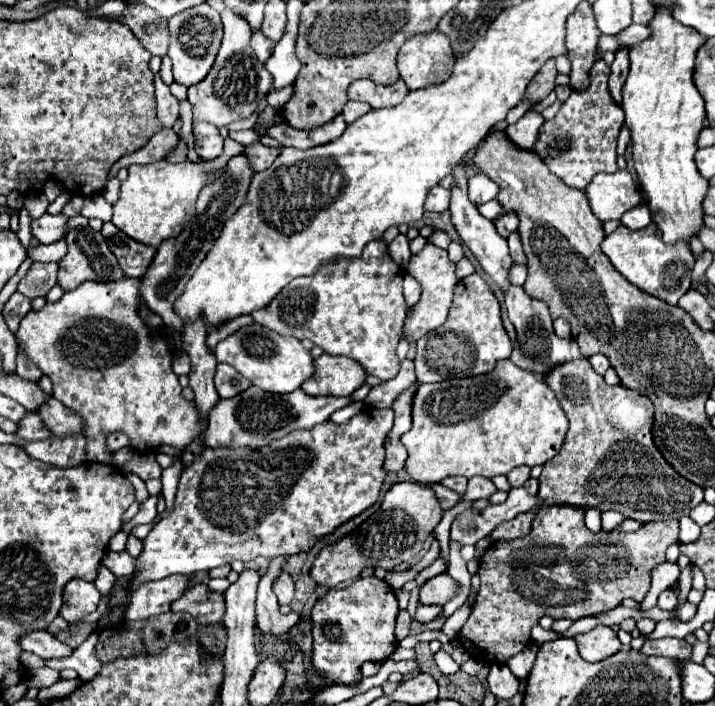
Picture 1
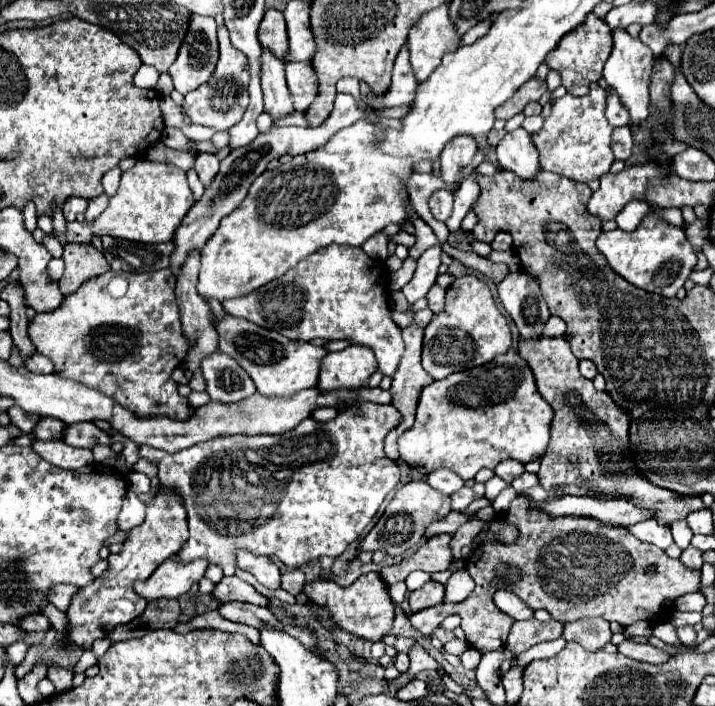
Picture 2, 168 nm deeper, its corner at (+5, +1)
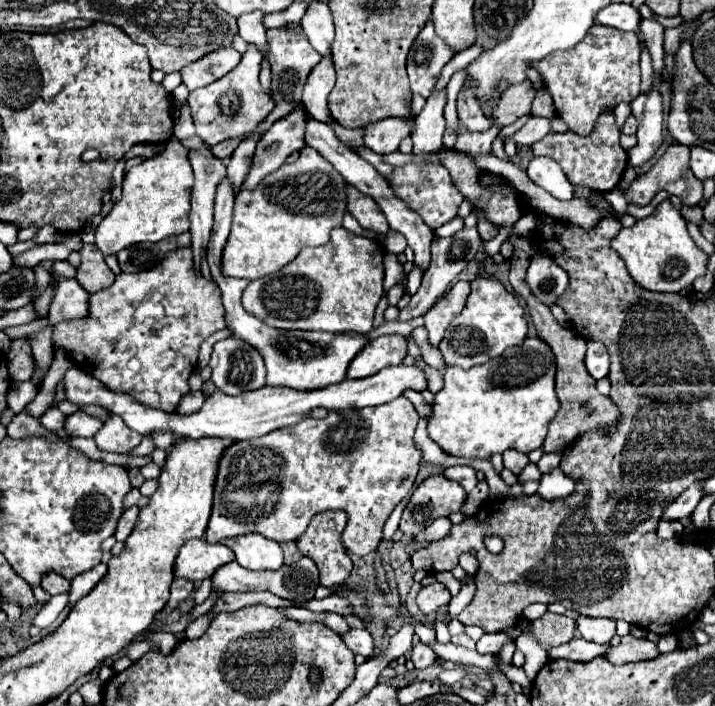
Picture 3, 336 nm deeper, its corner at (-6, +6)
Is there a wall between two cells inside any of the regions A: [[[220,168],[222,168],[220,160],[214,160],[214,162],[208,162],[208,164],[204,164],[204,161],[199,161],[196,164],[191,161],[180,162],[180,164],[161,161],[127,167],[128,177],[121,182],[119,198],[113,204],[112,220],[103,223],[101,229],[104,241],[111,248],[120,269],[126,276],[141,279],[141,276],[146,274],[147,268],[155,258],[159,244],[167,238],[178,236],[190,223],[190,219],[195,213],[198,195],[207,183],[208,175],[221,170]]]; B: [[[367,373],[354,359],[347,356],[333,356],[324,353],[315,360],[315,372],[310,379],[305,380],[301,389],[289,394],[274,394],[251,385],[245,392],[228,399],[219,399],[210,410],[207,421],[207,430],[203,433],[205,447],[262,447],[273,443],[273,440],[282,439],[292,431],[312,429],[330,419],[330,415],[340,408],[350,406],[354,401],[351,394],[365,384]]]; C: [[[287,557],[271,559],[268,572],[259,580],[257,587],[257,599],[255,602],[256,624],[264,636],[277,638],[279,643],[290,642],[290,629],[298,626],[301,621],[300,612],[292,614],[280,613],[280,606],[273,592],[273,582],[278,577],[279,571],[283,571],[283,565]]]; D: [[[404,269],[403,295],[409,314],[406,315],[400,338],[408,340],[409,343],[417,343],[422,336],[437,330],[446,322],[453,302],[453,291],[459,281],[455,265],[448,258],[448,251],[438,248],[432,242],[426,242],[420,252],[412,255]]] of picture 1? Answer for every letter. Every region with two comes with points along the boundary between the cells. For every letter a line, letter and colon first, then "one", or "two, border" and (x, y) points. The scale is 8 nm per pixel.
A: two, border (111, 220), (115, 227), (131, 238), (157, 248)
B: two, border (301, 389), (311, 395), (350, 396)
C: one
D: two, border (405, 273), (409, 273), (421, 288), (419, 300), (409, 308)

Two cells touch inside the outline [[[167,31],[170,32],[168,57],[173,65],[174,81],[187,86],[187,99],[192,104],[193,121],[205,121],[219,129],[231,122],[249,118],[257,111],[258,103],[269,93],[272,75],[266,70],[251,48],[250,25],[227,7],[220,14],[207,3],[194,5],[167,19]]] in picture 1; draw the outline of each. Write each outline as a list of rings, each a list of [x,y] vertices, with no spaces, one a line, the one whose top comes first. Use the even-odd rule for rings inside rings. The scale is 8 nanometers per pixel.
[[[207,3],[194,5],[167,19],[170,32],[168,57],[173,65],[174,81],[184,86],[194,86],[202,82],[214,65],[223,39],[221,14]]]
[[[226,7],[221,13],[221,21],[223,39],[212,69],[202,82],[187,87],[193,121],[210,122],[219,129],[253,115],[272,84],[272,75],[251,48],[252,33],[246,20]]]

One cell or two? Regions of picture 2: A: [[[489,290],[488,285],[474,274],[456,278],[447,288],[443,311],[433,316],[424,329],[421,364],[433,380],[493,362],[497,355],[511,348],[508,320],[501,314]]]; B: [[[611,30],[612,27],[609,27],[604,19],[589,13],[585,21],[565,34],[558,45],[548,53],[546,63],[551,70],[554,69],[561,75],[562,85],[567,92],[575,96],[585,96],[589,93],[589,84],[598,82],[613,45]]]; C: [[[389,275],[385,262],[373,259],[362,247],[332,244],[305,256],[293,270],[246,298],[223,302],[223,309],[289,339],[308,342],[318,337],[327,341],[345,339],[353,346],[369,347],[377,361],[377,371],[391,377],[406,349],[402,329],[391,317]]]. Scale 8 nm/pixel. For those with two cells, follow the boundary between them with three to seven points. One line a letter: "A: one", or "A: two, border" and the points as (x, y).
A: one
B: one
C: one

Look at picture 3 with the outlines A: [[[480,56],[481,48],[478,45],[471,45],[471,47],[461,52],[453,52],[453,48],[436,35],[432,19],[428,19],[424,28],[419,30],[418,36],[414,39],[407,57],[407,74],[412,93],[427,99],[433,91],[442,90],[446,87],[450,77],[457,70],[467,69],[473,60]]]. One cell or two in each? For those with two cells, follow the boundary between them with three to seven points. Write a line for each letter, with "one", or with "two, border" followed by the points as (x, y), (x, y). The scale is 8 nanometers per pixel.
A: two, border (455, 53), (441, 69), (434, 87), (435, 90)

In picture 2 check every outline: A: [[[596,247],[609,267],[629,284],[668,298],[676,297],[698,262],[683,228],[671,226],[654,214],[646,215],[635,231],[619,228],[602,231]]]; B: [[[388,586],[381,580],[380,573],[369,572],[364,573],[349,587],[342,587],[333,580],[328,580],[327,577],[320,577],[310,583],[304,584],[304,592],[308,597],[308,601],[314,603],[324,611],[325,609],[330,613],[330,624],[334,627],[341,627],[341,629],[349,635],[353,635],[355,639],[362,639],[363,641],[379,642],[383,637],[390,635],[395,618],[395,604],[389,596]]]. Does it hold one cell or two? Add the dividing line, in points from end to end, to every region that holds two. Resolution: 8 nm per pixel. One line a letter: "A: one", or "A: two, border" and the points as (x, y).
A: one
B: one

